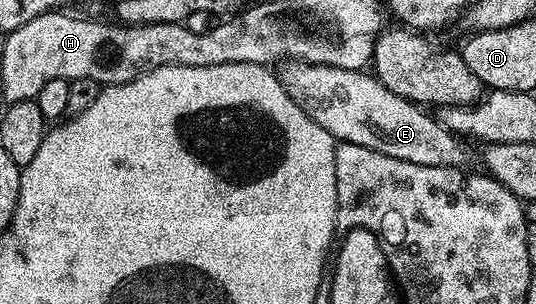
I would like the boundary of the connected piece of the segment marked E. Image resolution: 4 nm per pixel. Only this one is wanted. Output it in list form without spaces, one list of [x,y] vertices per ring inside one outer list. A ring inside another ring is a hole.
[[[286,61],[281,64],[280,78],[288,97],[292,97],[292,101],[296,101],[296,105],[300,105],[300,109],[304,109],[304,113],[320,125],[320,129],[328,129],[338,143],[364,145],[364,149],[372,149],[400,161],[412,161],[412,165],[466,169],[476,159],[475,152],[473,155],[466,148],[465,138],[450,132],[429,110],[392,93],[392,89],[365,70]]]

